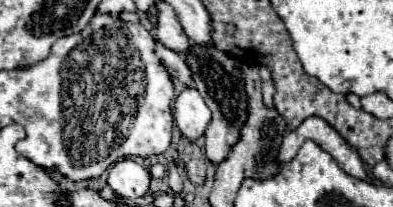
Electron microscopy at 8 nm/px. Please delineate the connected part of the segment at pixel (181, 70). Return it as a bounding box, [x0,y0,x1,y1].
[156,43,194,87]

